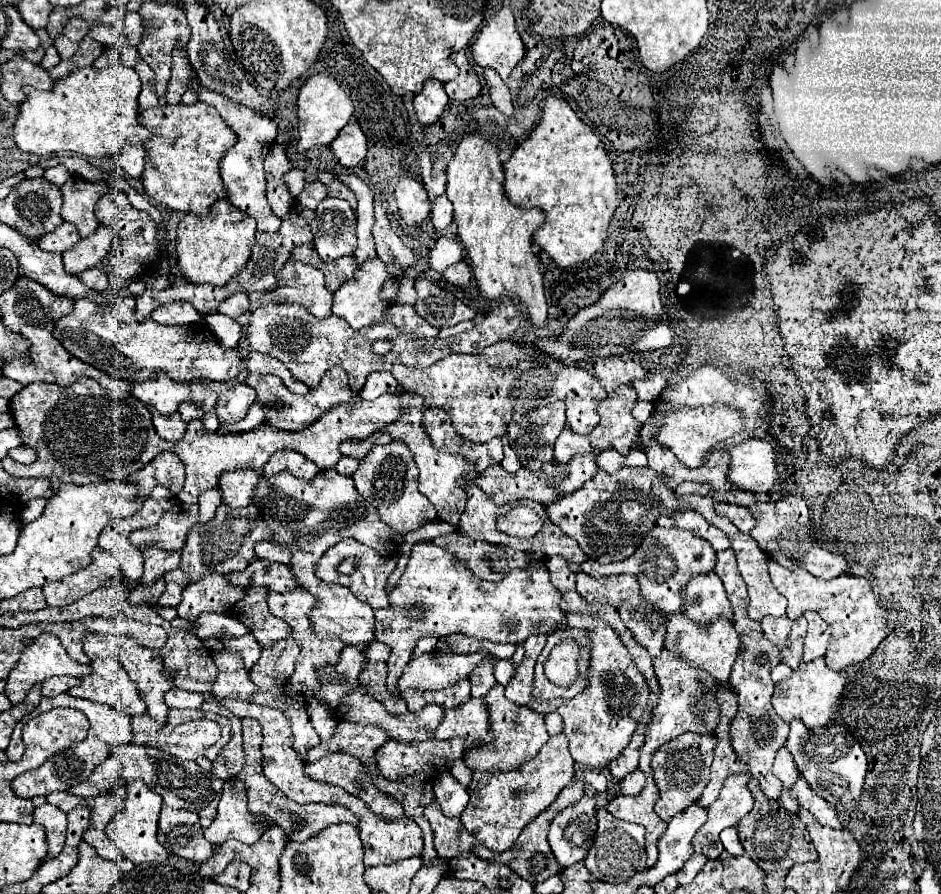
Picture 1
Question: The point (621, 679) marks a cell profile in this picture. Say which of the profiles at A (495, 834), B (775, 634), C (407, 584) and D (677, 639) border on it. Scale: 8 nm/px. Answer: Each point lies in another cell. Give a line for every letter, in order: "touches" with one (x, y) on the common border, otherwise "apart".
A: touches (567, 747)
B: apart
C: touches (535, 634)
D: apart

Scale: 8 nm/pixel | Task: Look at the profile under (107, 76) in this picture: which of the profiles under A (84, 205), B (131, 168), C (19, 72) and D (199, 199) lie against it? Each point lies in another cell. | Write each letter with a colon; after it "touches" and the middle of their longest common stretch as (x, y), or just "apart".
A: apart
B: touches (130, 145)
C: touches (34, 88)
D: touches (145, 129)

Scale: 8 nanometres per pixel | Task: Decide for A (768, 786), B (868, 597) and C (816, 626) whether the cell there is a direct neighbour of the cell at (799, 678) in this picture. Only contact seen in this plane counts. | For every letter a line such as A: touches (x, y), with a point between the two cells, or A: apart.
A: touches (774, 709)
B: touches (830, 668)
C: touches (813, 660)

